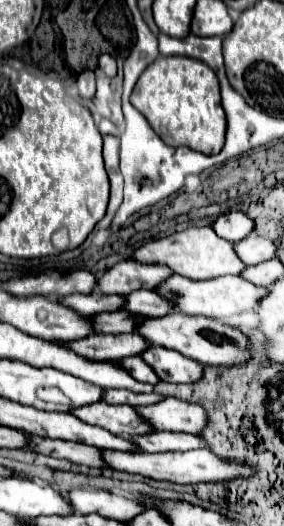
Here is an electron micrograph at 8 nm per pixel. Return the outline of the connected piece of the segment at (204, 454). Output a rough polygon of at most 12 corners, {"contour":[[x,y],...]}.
{"contour":[[209,449],[103,451],[111,469],[179,485],[247,477]]}

